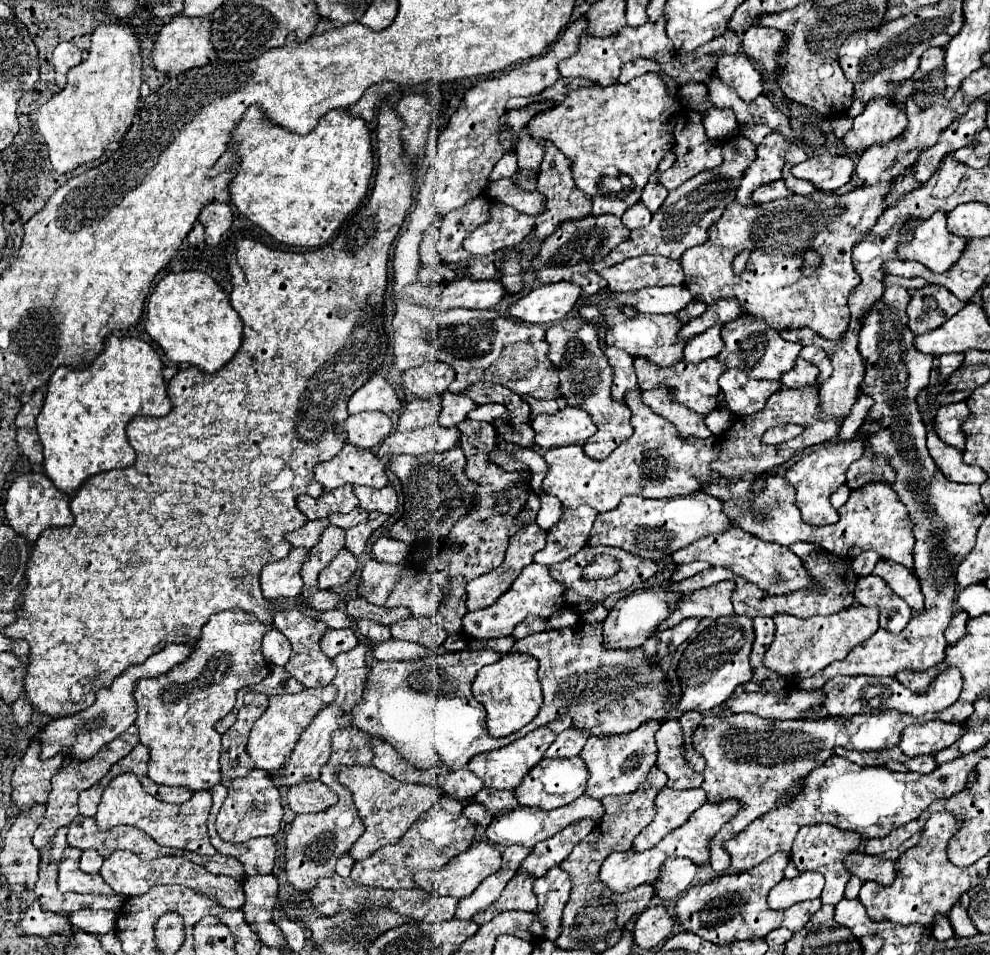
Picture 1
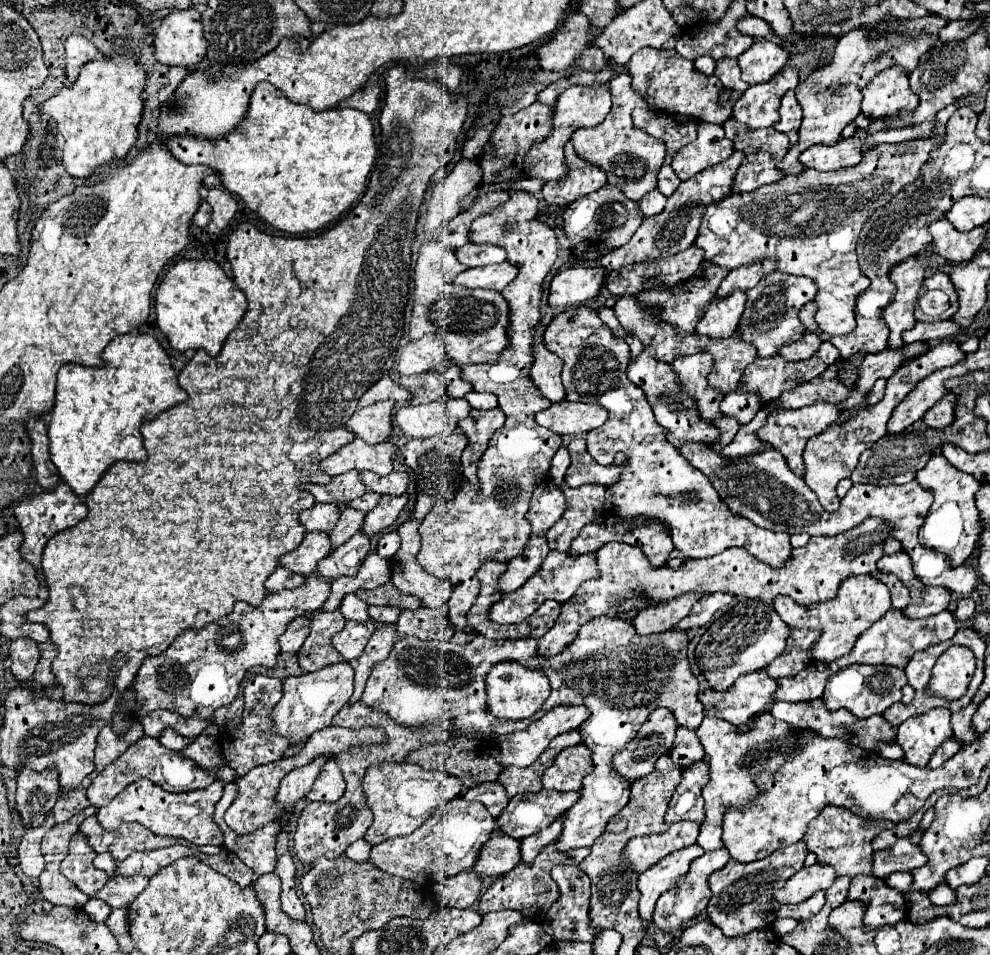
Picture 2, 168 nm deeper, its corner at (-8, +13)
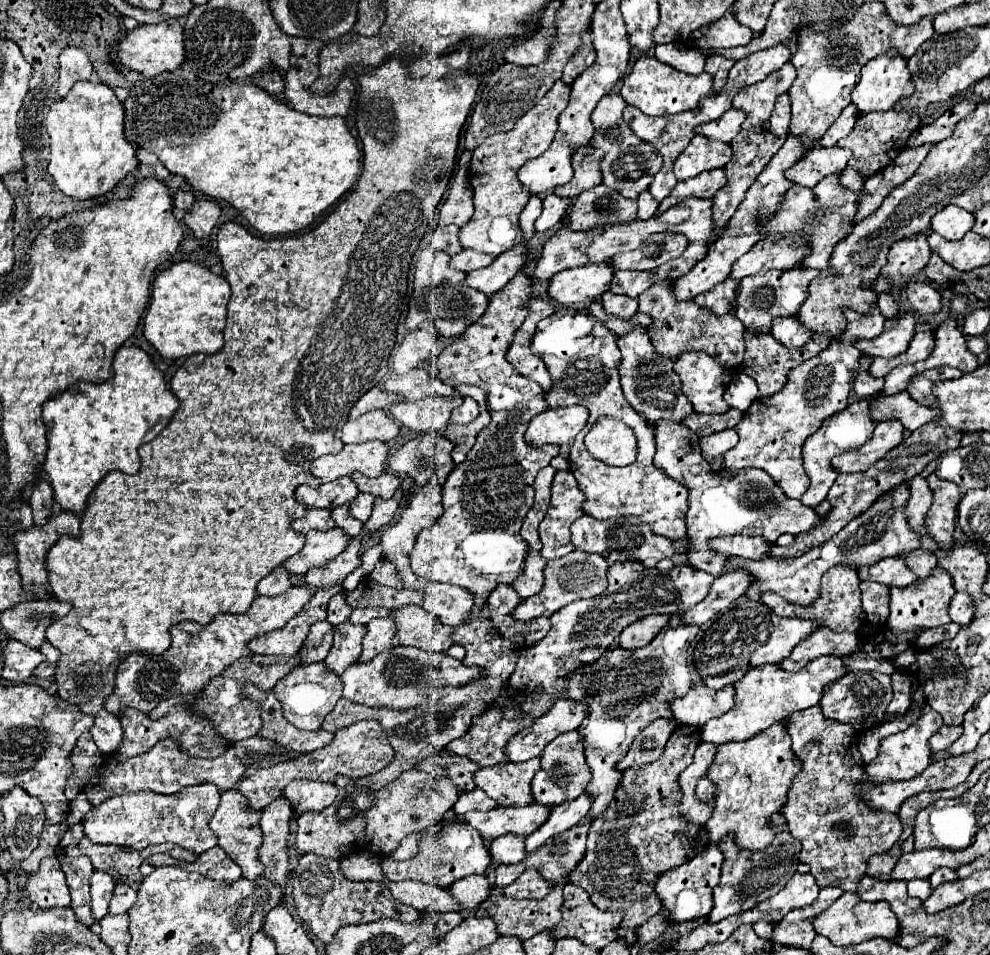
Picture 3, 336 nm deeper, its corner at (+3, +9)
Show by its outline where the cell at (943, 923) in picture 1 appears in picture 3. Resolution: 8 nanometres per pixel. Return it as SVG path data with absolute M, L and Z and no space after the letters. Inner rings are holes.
M911 880L909 882L909 896L915 896L919 900L927 900L931 896L929 880Z

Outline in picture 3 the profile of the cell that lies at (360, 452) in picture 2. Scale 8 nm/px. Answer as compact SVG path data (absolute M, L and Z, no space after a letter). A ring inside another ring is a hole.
M373 440L363 444L343 446L339 454L321 456L313 462L311 474L321 482L331 482L339 476L349 476L361 472L369 478L377 478L383 472L383 462L387 460L387 444Z

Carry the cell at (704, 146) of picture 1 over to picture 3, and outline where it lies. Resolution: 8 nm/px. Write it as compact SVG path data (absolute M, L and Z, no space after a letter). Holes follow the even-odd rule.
M695 136L689 146L677 156L673 172L679 182L689 180L705 170L723 168L731 158L731 146L725 142L715 142L705 136Z

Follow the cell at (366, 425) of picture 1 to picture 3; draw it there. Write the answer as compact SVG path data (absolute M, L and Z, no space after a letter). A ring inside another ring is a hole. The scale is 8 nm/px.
M371 410L359 416L357 420L347 420L345 426L337 432L337 436L345 444L357 444L369 440L389 442L397 434L399 434L399 426L383 410Z

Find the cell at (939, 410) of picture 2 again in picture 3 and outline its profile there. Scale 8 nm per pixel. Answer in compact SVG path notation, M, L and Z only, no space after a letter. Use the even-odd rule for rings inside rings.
M899 392L893 396L873 396L871 398L871 418L873 422L897 418L903 422L907 430L915 430L935 418L935 410L921 406L907 392Z

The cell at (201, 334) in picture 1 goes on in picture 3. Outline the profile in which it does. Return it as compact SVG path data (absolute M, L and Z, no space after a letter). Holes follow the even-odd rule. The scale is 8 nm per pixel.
M193 262L173 264L171 268L159 272L153 280L153 294L145 314L143 336L167 360L185 358L197 352L215 354L223 346L229 296L231 288L223 276L215 276L209 268Z

